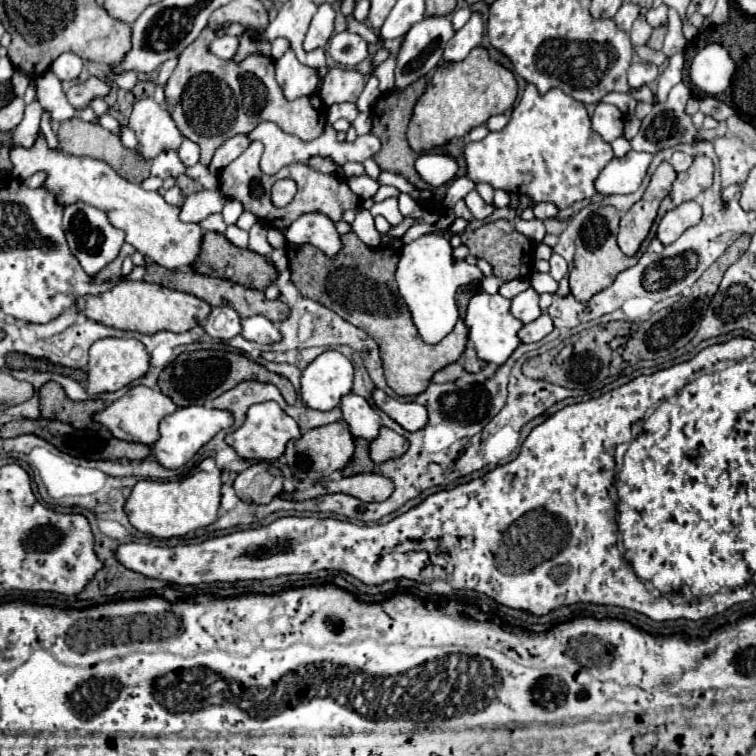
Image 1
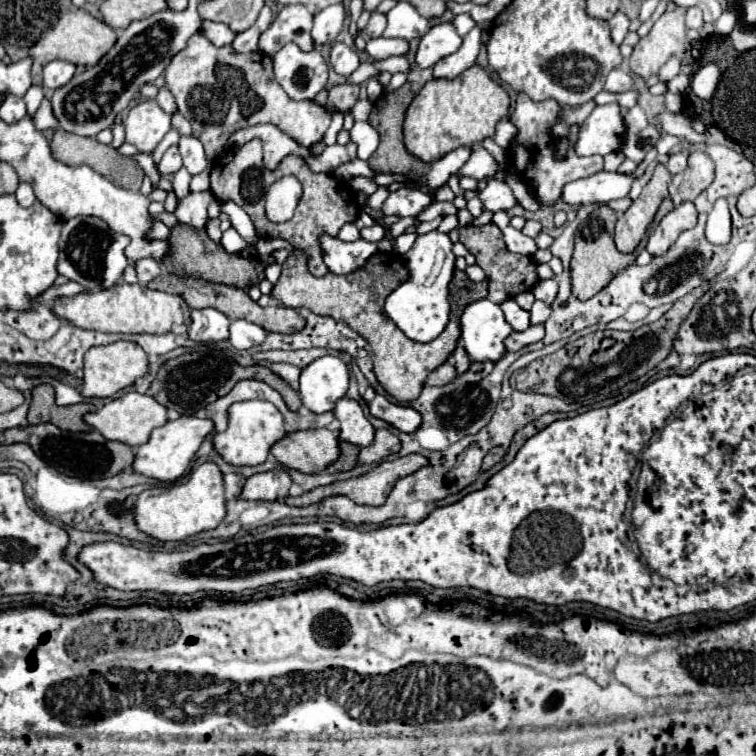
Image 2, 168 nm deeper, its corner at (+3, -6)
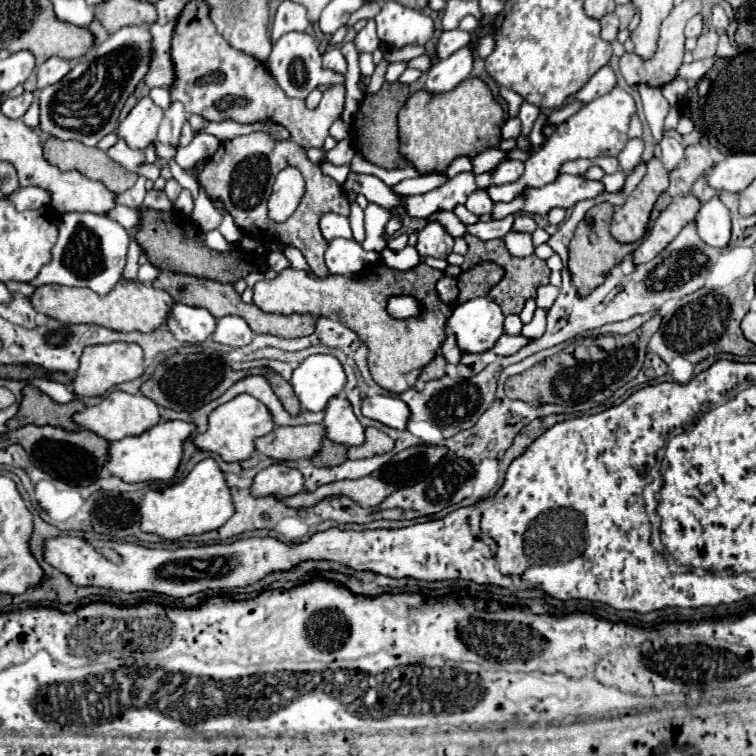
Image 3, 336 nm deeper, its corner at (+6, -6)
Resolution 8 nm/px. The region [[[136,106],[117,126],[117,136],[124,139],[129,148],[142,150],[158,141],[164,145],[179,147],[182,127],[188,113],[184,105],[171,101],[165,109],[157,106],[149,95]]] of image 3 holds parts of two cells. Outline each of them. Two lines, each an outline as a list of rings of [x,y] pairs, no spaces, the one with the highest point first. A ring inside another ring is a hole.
[[[149,95],[140,99],[136,106],[130,110],[130,113],[122,121],[119,121],[117,126],[117,136],[124,139],[129,148],[142,150],[150,143],[156,141],[161,122],[163,120],[163,108],[157,106]]]
[[[171,101],[169,106],[163,109],[163,120],[156,141],[164,145],[179,147],[182,127],[187,123],[187,117],[188,113],[184,105],[178,101]]]

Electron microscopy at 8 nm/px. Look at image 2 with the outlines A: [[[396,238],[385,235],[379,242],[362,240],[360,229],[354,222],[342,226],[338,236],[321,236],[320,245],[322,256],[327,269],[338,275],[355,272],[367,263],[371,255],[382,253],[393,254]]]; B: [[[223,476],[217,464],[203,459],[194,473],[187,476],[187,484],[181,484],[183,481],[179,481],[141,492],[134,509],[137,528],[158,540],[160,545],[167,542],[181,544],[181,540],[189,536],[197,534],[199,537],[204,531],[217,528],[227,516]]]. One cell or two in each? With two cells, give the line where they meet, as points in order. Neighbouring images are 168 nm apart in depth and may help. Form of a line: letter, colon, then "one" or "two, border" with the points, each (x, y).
A: two, border (335, 237), (344, 241), (360, 239)
B: one

